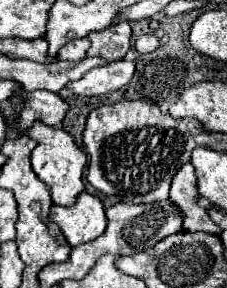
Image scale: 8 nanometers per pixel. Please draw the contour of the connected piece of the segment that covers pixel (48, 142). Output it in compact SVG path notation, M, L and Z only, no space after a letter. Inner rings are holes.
M35 124L29 132L27 132L35 142L37 148L31 154L31 166L33 172L51 188L53 194L53 204L57 206L73 206L73 202L77 200L77 196L83 192L83 168L85 168L85 154L75 146L73 138L59 130L59 128L51 128L45 124Z

